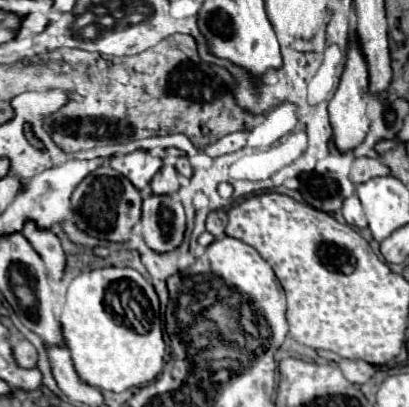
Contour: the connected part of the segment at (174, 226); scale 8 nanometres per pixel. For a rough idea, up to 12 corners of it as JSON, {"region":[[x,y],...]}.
{"region":[[175,195],[143,201],[145,243],[163,253],[183,241],[185,211]]}

